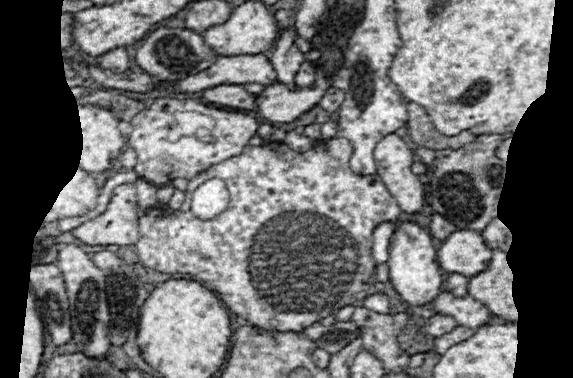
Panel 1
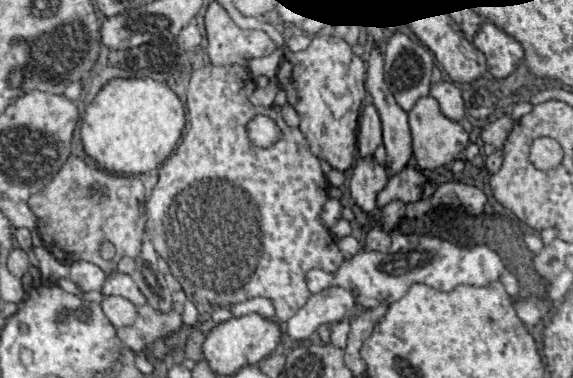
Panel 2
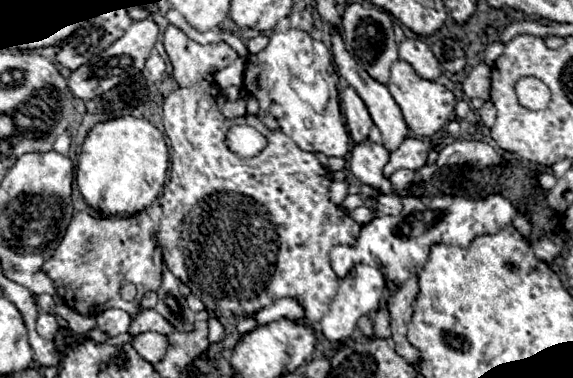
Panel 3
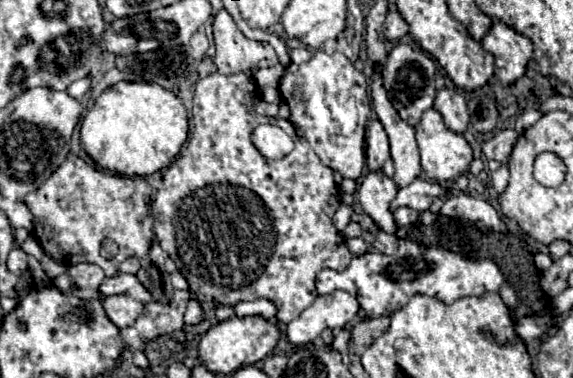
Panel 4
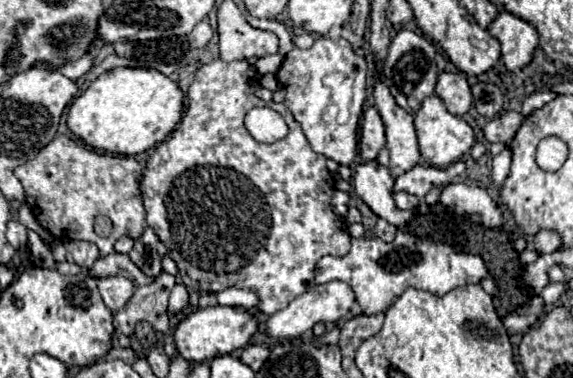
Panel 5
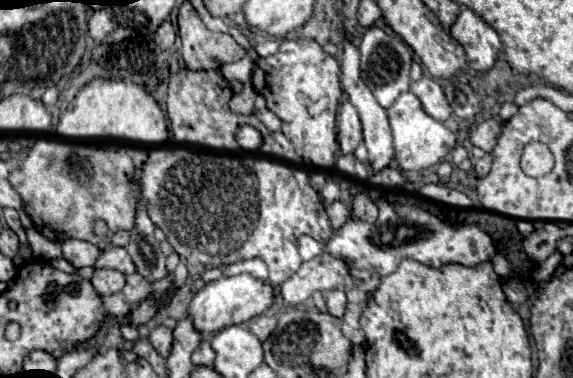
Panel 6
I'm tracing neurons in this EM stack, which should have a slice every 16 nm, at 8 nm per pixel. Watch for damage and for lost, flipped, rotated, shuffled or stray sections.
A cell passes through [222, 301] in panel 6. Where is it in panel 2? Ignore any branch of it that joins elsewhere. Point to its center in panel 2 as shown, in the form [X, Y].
[242, 341]

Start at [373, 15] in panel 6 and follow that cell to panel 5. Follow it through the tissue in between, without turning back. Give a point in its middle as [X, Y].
[399, 12]

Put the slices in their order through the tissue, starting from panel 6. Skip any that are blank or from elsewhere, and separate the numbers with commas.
6, 2, 3, 4, 1, 5

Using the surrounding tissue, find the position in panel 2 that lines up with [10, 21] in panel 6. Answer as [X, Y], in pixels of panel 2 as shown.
[21, 30]

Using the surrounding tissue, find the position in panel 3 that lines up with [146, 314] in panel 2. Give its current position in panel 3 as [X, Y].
[174, 341]

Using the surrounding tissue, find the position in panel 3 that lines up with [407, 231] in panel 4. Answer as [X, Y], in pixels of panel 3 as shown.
[409, 189]

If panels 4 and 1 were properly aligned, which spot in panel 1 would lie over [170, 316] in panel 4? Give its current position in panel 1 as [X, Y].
[377, 326]

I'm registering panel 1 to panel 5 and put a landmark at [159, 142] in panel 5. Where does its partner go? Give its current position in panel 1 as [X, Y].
[221, 303]

